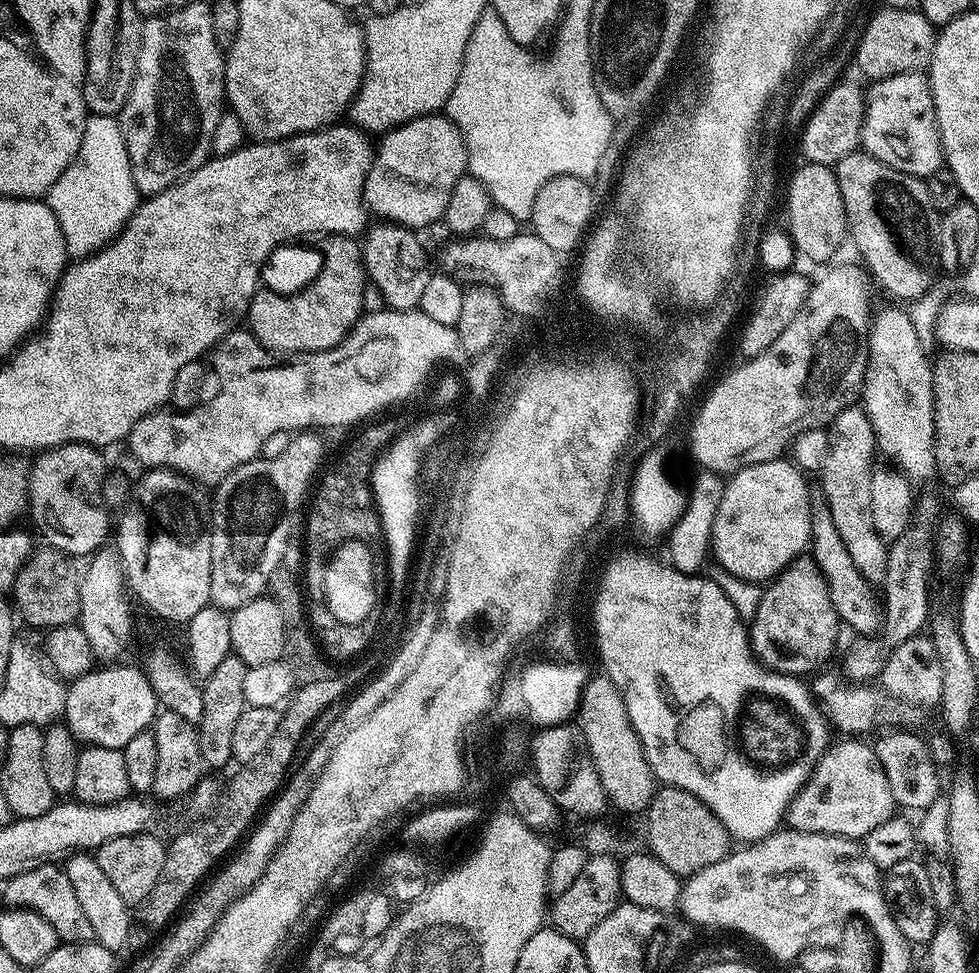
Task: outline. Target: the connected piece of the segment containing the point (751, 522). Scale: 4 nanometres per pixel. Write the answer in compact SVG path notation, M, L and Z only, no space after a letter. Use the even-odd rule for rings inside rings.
M788 458L749 464L732 478L723 485L716 513L712 515L711 555L719 567L738 578L771 581L809 547L810 485L804 481L805 473Z

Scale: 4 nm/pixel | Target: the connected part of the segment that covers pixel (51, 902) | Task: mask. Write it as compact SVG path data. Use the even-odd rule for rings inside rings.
M55 863L43 864L34 870L26 870L26 874L12 876L3 881L5 905L8 908L29 908L32 912L42 914L50 926L60 936L61 941L69 944L87 944L92 940L94 929L86 922L86 914L82 914L82 905L74 895L74 886L70 886L70 878L63 867Z

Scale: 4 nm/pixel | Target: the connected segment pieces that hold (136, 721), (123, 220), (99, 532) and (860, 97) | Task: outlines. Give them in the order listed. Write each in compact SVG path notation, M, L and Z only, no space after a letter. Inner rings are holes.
M120 666L97 667L84 676L75 677L67 685L62 720L81 745L122 750L131 738L145 731L156 718L158 701L148 677L139 667L116 667Z
M89 115L86 130L82 134L82 146L78 146L78 154L72 159L70 166L66 166L62 178L58 178L58 182L54 182L54 186L48 191L46 203L54 218L58 218L69 257L94 256L105 244L112 243L120 235L122 229L128 225L128 219L140 207L142 197L130 170L126 142L122 138L120 122L116 116Z
M59 444L57 448L49 448L47 450L41 451L40 456L36 461L31 461L30 471L28 473L28 512L32 520L36 523L36 528L38 531L44 535L43 543L45 545L57 548L58 551L67 554L69 557L75 558L75 556L85 556L85 558L91 557L93 553L97 550L105 547L107 538L110 536L110 528L108 532L108 516L110 516L109 509L104 507L102 502L102 482L104 481L104 473L106 471L106 465L104 465L104 460L99 451L93 448L90 444Z
M837 81L822 97L803 125L803 159L809 163L834 166L841 158L859 149L861 130L864 127L867 95L865 89L854 82Z

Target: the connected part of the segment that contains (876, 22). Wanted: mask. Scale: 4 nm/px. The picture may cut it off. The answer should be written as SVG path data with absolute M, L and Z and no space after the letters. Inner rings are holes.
M881 7L881 12L876 12L867 17L862 31L859 33L858 43L854 49L854 60L856 64L869 76L869 81L875 82L885 80L894 74L906 74L907 72L918 72L927 69L928 63L932 61L932 51L936 45L937 29L918 10L894 10L893 8Z

